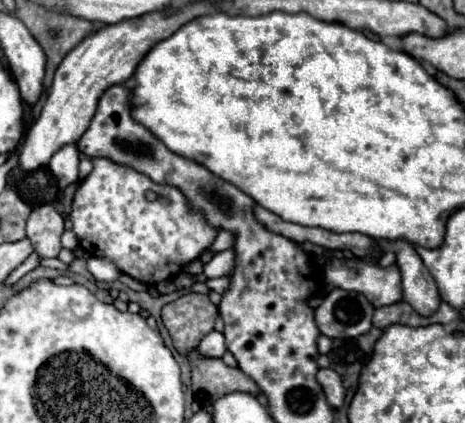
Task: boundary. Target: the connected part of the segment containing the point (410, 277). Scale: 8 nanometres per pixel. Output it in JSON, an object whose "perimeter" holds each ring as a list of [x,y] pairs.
{"perimeter":[[[397,240],[395,254],[397,254],[395,264],[399,266],[401,272],[403,300],[409,302],[413,310],[417,310],[421,316],[431,316],[441,302],[433,276],[429,274],[427,266],[421,262],[411,242]]]}

